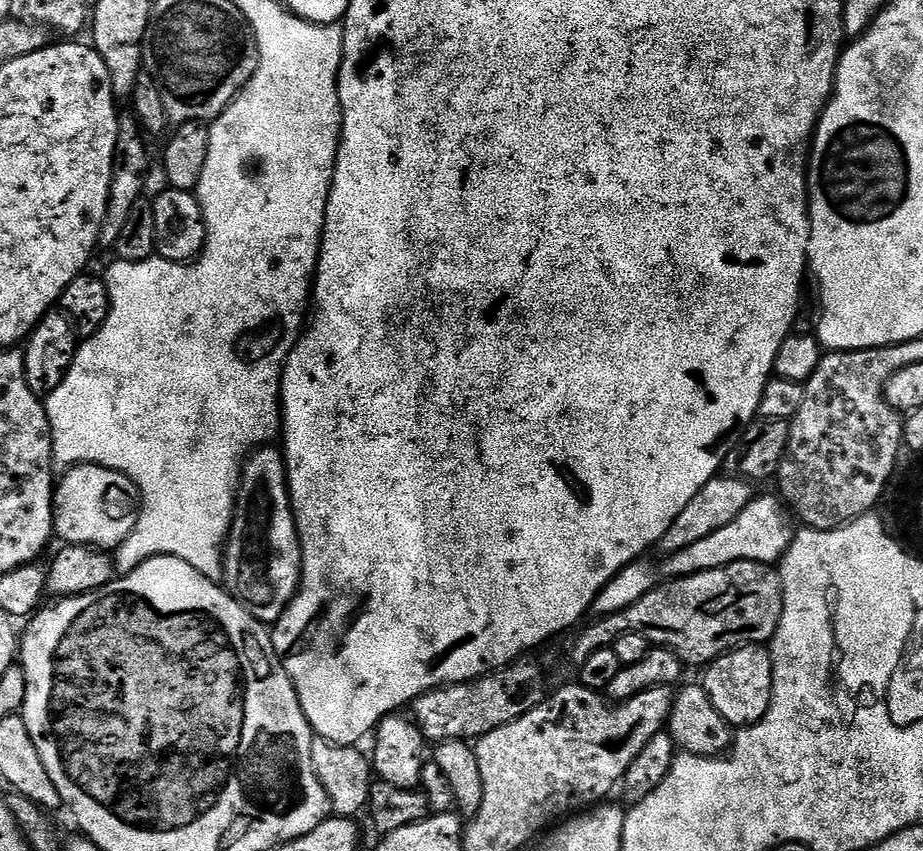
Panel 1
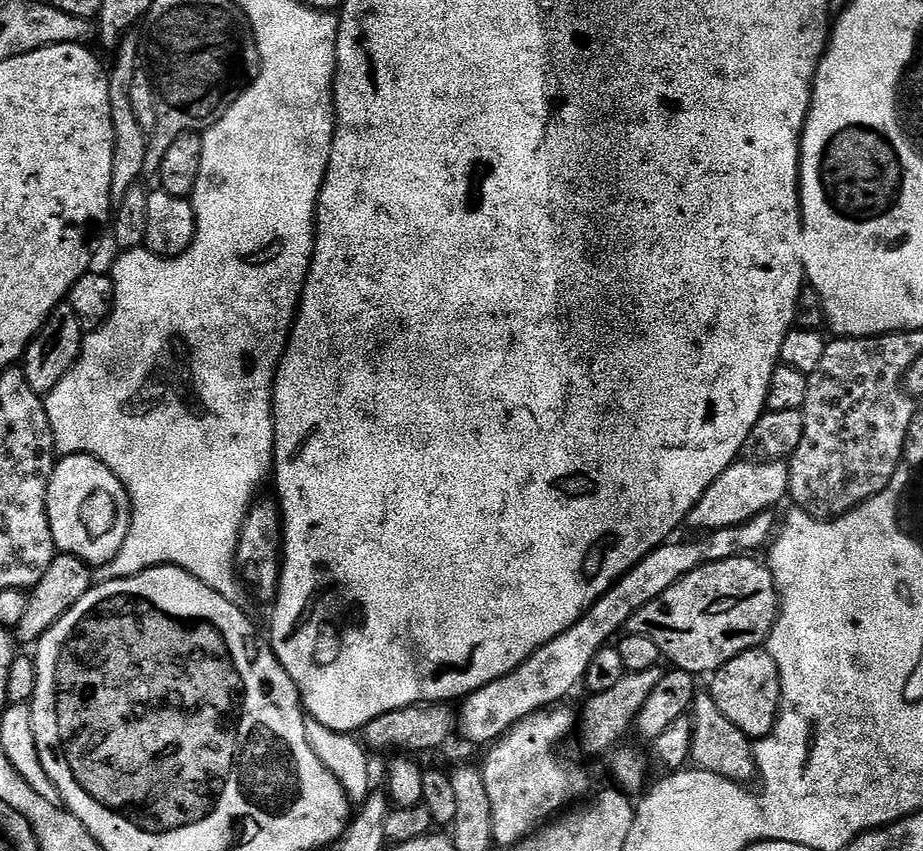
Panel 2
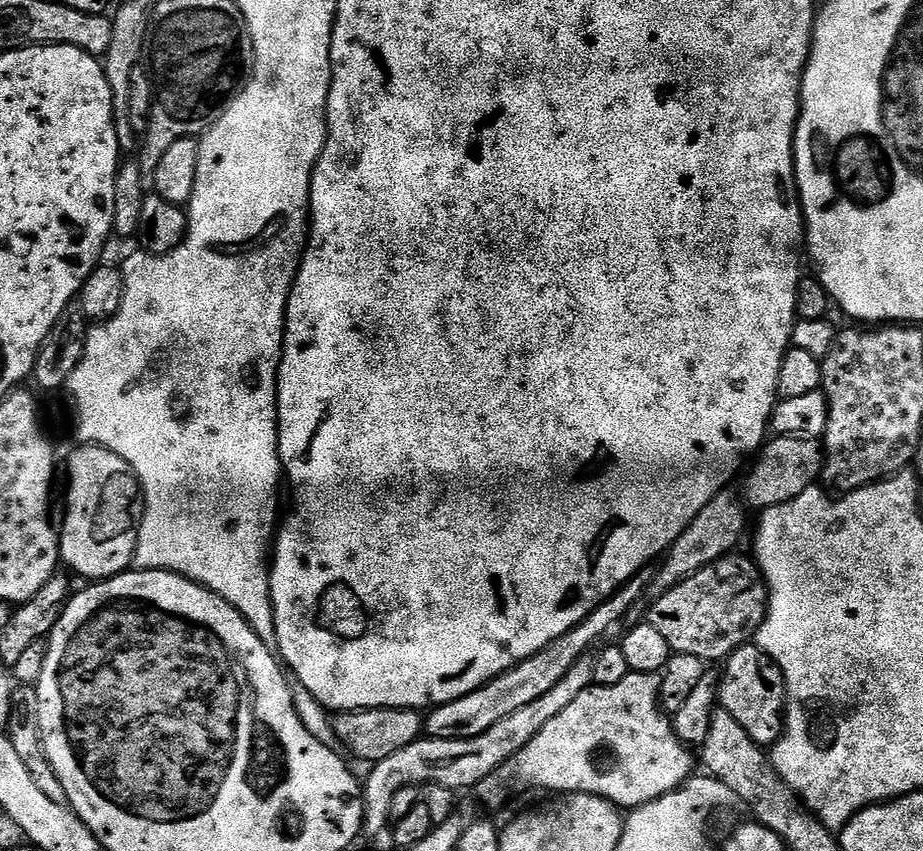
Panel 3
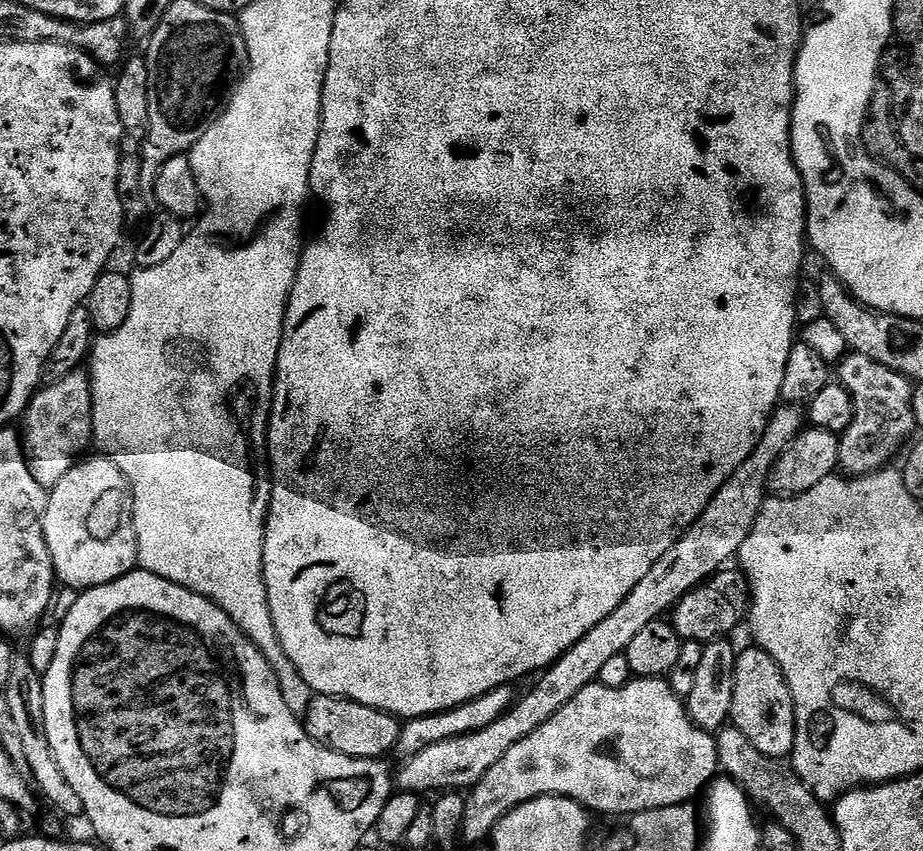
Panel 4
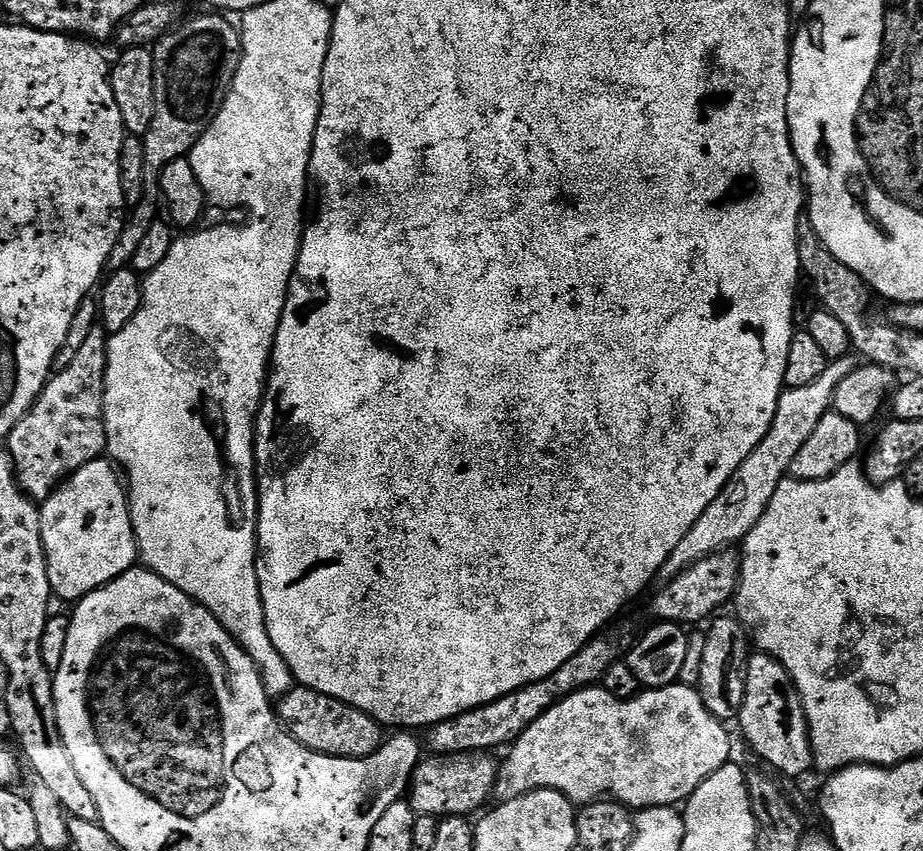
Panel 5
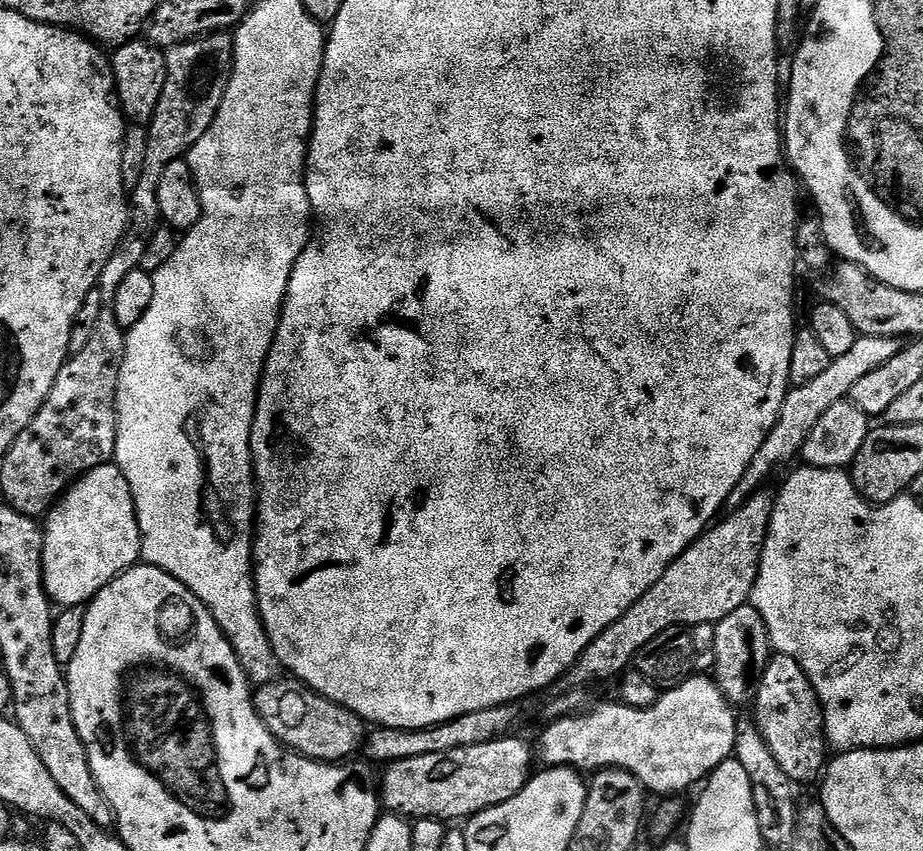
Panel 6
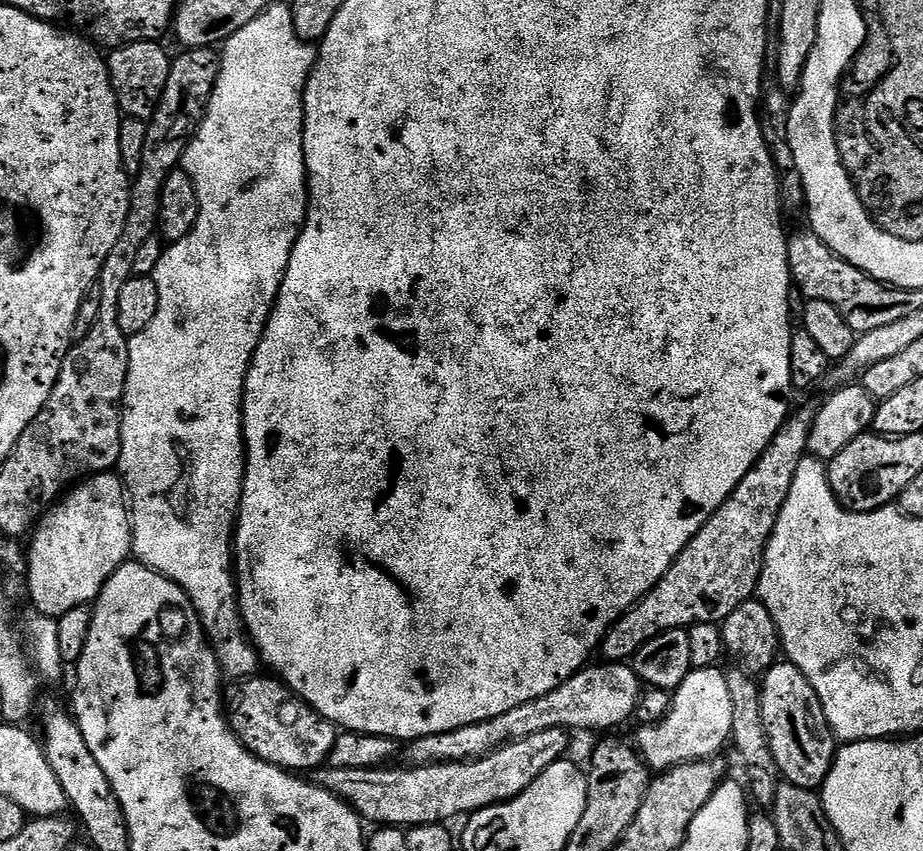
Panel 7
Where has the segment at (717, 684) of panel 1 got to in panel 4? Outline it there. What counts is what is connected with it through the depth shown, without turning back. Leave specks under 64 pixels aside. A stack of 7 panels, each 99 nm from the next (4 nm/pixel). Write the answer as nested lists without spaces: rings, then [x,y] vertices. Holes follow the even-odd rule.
[[[751,646],[741,651],[736,658],[736,677],[734,678],[734,706],[731,723],[762,754],[772,760],[783,761],[791,757],[796,741],[796,715],[794,714],[794,698],[790,694],[790,686],[774,658],[759,646]]]

